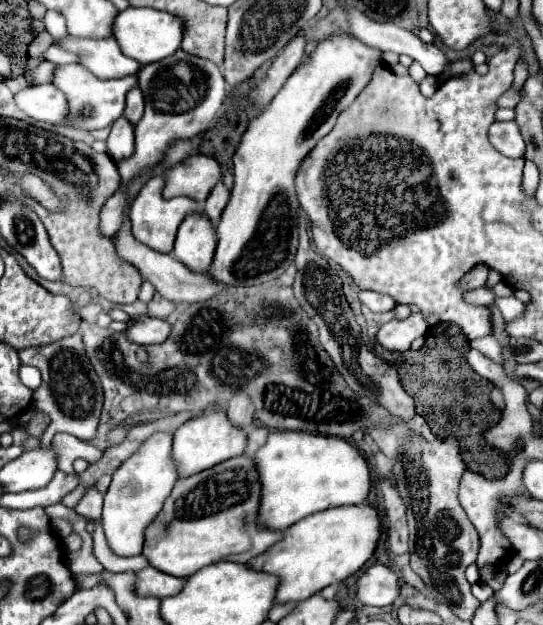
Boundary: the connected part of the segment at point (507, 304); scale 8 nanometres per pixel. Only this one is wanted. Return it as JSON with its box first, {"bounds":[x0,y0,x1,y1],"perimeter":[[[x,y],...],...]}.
{"bounds":[494,296,524,320],"perimeter":[[[504,296],[504,298],[496,298],[494,304],[498,306],[498,310],[502,312],[504,320],[514,320],[524,312],[524,304],[516,298],[516,296]]]}

